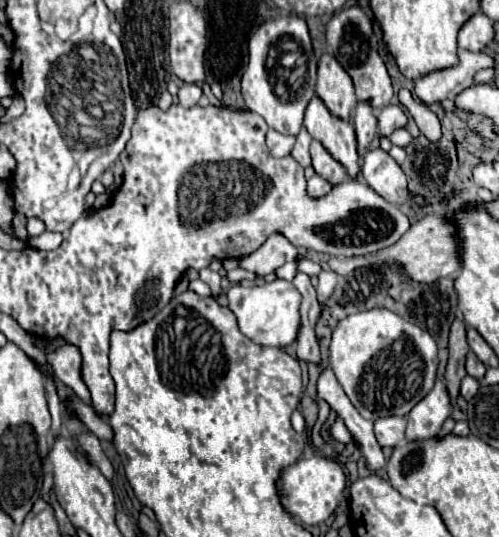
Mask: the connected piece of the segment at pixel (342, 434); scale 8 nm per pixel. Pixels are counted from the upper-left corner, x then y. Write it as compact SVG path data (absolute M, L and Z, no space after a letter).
M337 416L337 420L331 424L329 434L331 434L331 438L333 438L333 440L337 440L337 442L341 442L341 444L355 442L355 440L353 440L353 436L351 436L351 432L345 428L345 424L343 424L343 420L341 420L339 416Z

